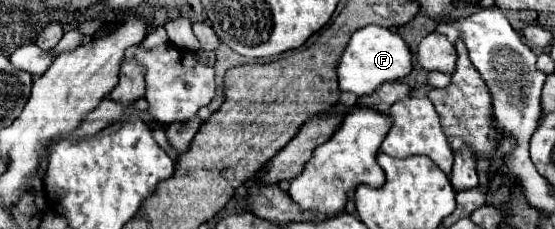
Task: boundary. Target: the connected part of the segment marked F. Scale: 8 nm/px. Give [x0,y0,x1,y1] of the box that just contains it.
[337,25,413,97]

